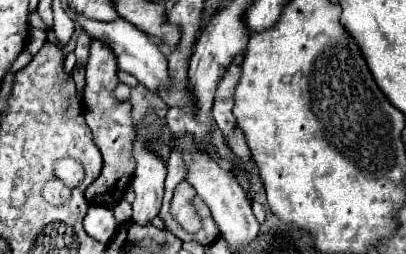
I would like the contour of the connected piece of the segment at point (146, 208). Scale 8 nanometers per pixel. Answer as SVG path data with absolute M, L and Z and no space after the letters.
M142 138L134 140L134 158L136 158L136 174L132 180L132 188L136 192L136 200L132 202L132 222L150 224L152 218L158 216L164 192L166 164L148 150Z

